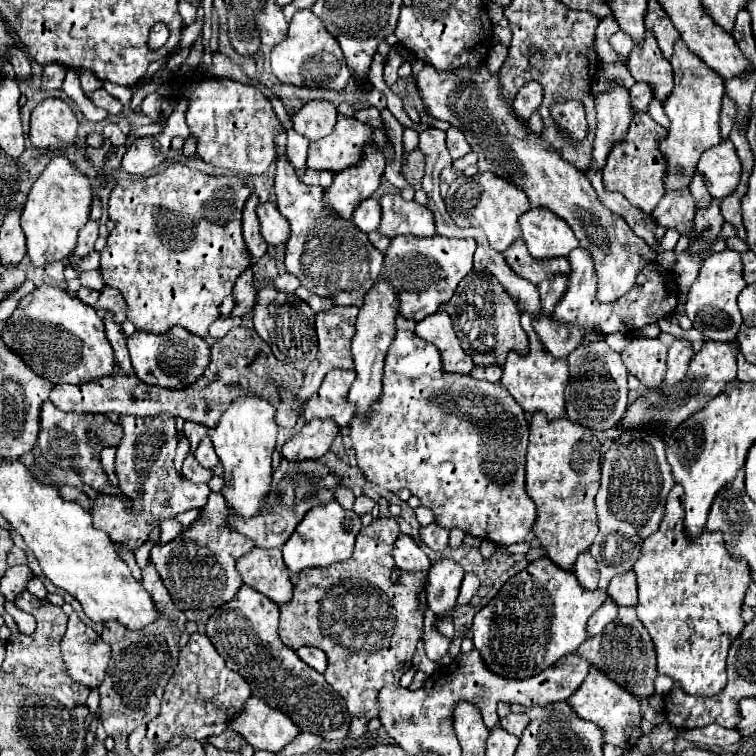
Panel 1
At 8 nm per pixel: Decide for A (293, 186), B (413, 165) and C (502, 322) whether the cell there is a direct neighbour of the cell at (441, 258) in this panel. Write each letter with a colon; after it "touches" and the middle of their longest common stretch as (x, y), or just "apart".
A: touches (381, 266)
B: apart
C: touches (458, 285)

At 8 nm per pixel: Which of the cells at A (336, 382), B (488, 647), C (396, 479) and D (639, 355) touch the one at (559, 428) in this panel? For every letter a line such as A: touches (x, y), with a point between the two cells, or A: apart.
A: apart
B: touches (557, 564)
C: touches (525, 479)
D: apart

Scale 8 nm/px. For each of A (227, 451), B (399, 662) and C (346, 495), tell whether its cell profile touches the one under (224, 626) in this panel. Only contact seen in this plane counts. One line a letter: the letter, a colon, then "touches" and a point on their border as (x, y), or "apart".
A: apart
B: touches (343, 701)
C: apart

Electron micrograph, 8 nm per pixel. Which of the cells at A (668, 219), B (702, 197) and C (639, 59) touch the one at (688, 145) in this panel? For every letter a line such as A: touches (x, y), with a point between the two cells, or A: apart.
A: touches (677, 189)
B: touches (691, 179)
C: touches (672, 80)

